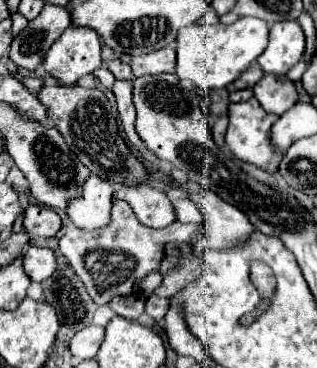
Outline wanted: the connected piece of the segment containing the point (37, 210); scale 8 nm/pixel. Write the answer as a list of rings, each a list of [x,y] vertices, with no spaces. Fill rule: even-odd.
[[[30,205],[24,213],[24,229],[34,239],[54,237],[62,227],[58,213],[44,205]]]

